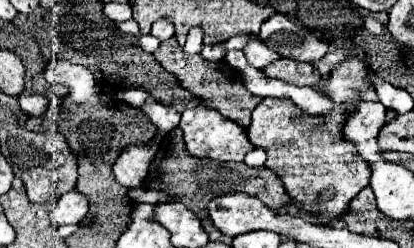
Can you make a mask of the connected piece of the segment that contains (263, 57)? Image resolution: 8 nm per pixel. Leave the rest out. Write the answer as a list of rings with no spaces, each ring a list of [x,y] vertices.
[[[250,41],[242,51],[246,55],[248,65],[252,65],[256,69],[264,69],[266,65],[270,65],[272,61],[278,59],[278,53],[274,53],[272,49],[266,49],[266,45],[262,41]]]

